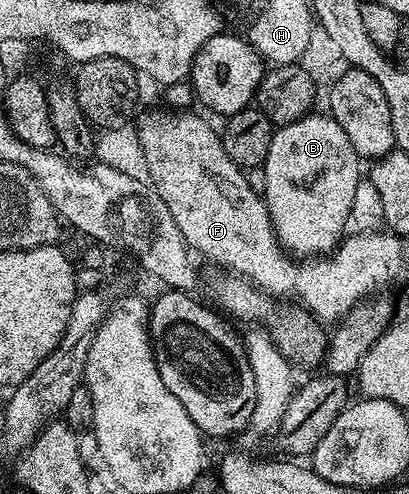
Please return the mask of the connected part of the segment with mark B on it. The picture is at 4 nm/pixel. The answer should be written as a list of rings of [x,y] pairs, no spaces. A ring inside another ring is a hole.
[[[312,111],[293,123],[276,128],[269,143],[269,155],[261,166],[261,174],[263,173],[261,196],[267,202],[275,237],[288,254],[299,259],[318,259],[330,254],[343,240],[345,236],[343,228],[348,228],[353,207],[353,191],[357,191],[357,183],[361,179],[359,165],[361,158],[353,151],[349,135],[341,131],[341,127],[330,115],[322,117],[319,111]]]

